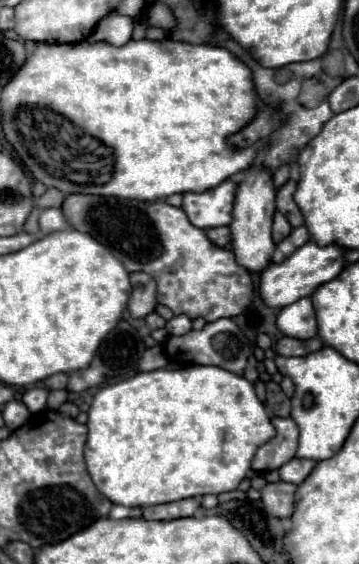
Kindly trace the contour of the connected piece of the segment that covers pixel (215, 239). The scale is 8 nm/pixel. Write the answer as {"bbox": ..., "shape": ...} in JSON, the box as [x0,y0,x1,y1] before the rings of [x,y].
{"bbox":[206,227,230,247],"shape":[[[214,227],[206,231],[208,239],[220,247],[226,247],[230,243],[230,229],[228,227]]]}

